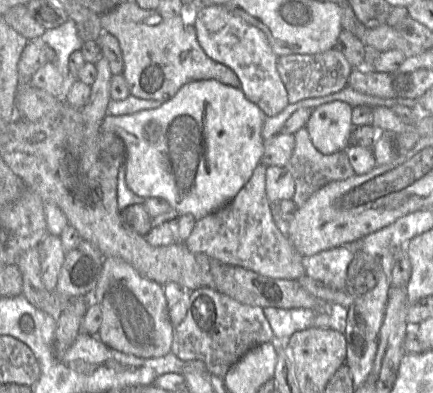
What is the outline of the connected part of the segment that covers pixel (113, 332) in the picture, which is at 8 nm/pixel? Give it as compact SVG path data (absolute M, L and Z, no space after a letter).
M105 257L99 282L90 300L101 308L102 323L97 337L109 348L139 358L158 358L171 353L174 326L169 319L170 308L161 284L144 277L120 258Z

